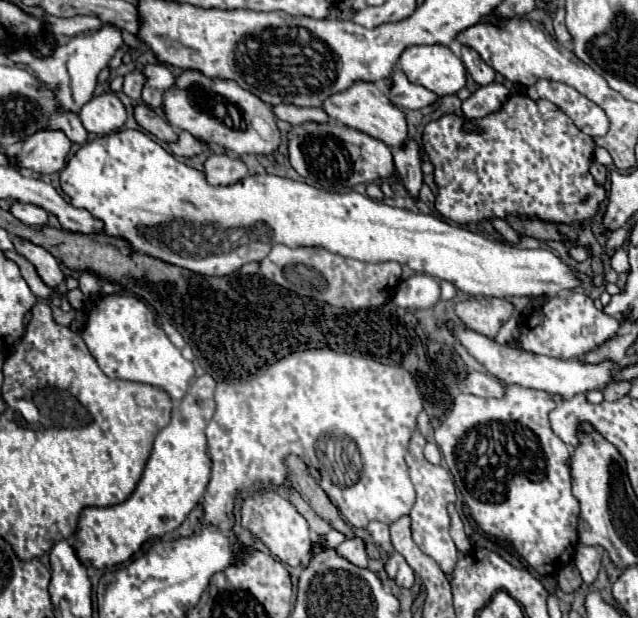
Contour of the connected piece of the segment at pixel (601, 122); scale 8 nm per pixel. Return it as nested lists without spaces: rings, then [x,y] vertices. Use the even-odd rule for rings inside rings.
[[[539,80],[531,88],[527,88],[527,96],[531,100],[545,98],[553,102],[587,136],[603,136],[609,130],[609,120],[605,112],[575,88],[569,88],[567,84],[553,80]]]

